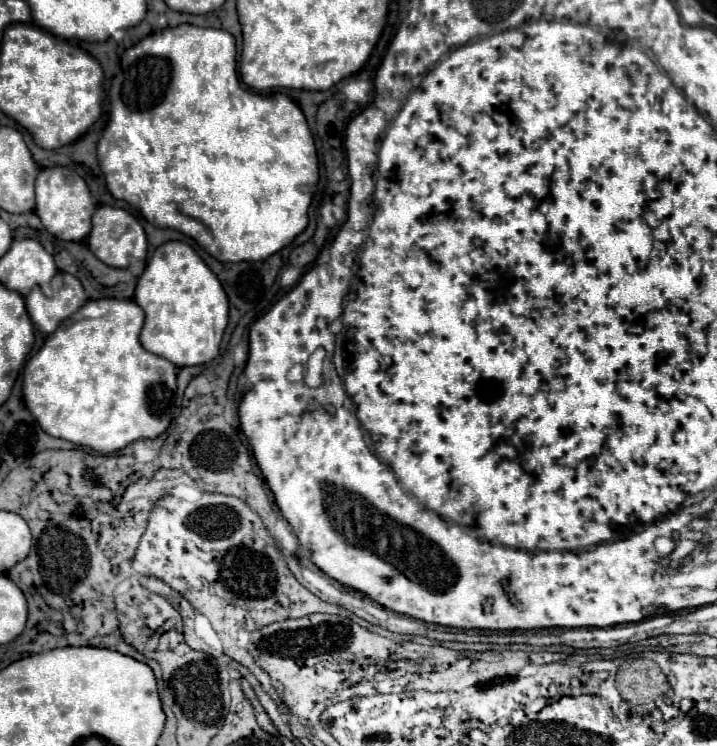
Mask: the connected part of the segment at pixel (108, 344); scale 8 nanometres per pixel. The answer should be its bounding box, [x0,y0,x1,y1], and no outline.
[22,298,178,454]

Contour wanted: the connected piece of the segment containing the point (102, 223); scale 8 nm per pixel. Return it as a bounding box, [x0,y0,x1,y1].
[88,206,146,268]

